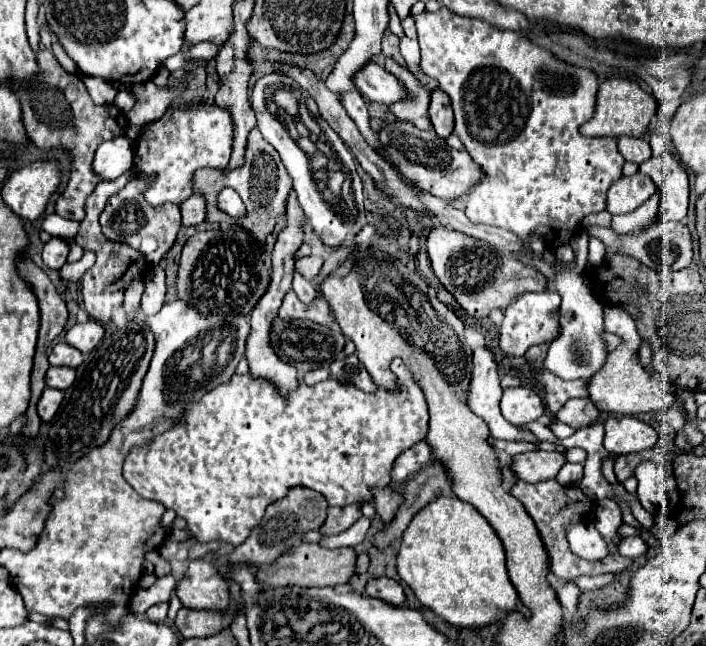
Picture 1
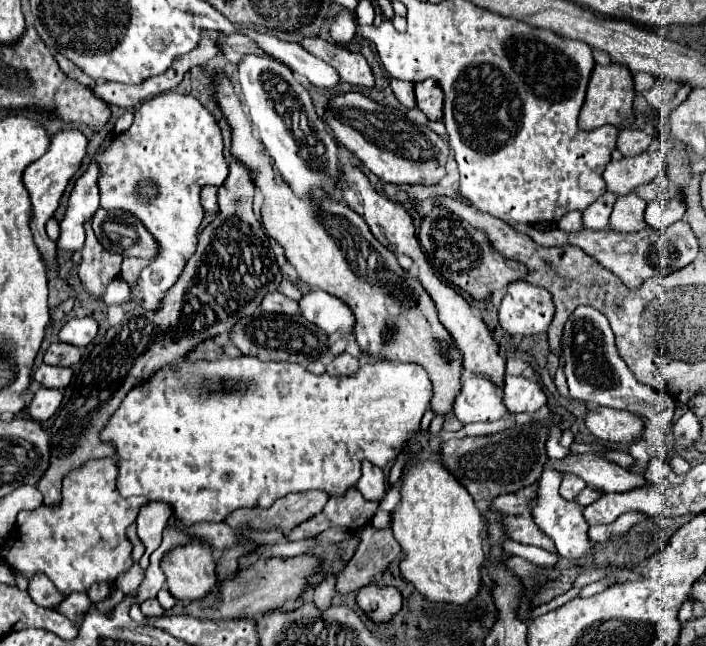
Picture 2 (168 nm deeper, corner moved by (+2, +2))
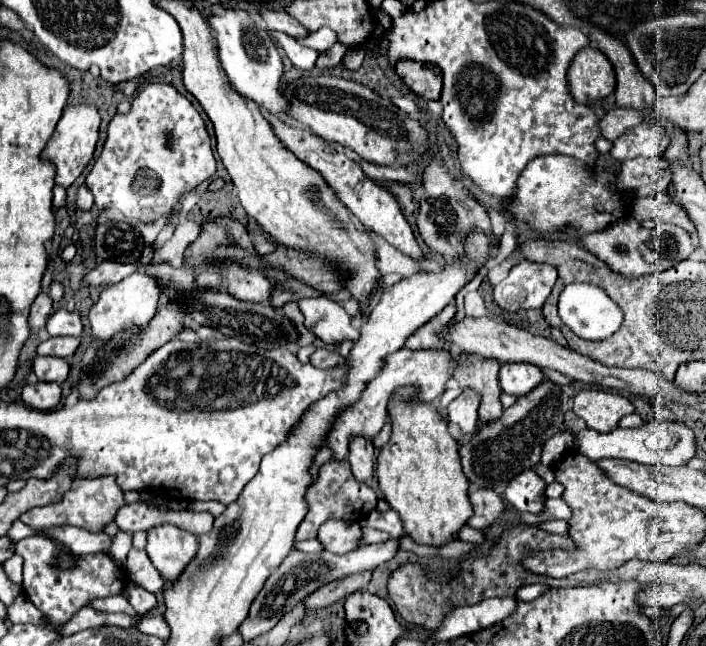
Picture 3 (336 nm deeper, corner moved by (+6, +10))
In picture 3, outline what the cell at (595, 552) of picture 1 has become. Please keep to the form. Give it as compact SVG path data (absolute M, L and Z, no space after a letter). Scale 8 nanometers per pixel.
M525 469L507 483L503 497L517 511L539 513L543 511L543 505L545 505L543 489L545 489L545 481L533 469Z

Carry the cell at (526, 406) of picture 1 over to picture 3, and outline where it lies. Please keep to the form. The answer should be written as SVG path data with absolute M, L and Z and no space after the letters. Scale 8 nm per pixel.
M503 363L499 371L501 389L515 397L529 393L539 381L543 381L543 371L531 363Z

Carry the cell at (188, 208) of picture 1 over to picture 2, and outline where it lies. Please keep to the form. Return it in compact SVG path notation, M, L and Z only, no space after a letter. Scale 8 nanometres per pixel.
M205 185L201 189L201 207L205 211L205 215L213 215L217 213L217 189L211 185Z

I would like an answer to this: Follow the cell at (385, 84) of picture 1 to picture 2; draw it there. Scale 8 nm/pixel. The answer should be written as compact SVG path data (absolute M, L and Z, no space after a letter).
M319 37L315 39L303 39L301 43L309 53L313 53L315 57L327 61L345 83L357 85L357 87L367 87L373 89L375 87L375 77L373 71L369 67L369 63L365 61L365 57L361 53L343 49L335 43L323 41Z

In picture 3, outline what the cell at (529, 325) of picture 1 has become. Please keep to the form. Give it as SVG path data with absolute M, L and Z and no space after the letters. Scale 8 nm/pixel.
M521 259L511 267L509 275L495 285L493 297L499 307L511 313L519 309L539 309L549 297L555 281L557 273L551 265Z

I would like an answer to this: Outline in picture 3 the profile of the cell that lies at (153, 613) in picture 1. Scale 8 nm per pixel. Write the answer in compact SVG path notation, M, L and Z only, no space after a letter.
M129 587L127 599L135 607L135 611L139 611L139 613L147 613L155 607L155 595L143 587Z

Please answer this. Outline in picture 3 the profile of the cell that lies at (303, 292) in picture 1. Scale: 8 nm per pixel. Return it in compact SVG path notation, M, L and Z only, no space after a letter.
M315 297L299 301L299 309L305 317L305 327L313 331L323 343L357 341L359 331L351 325L347 311L329 297Z

